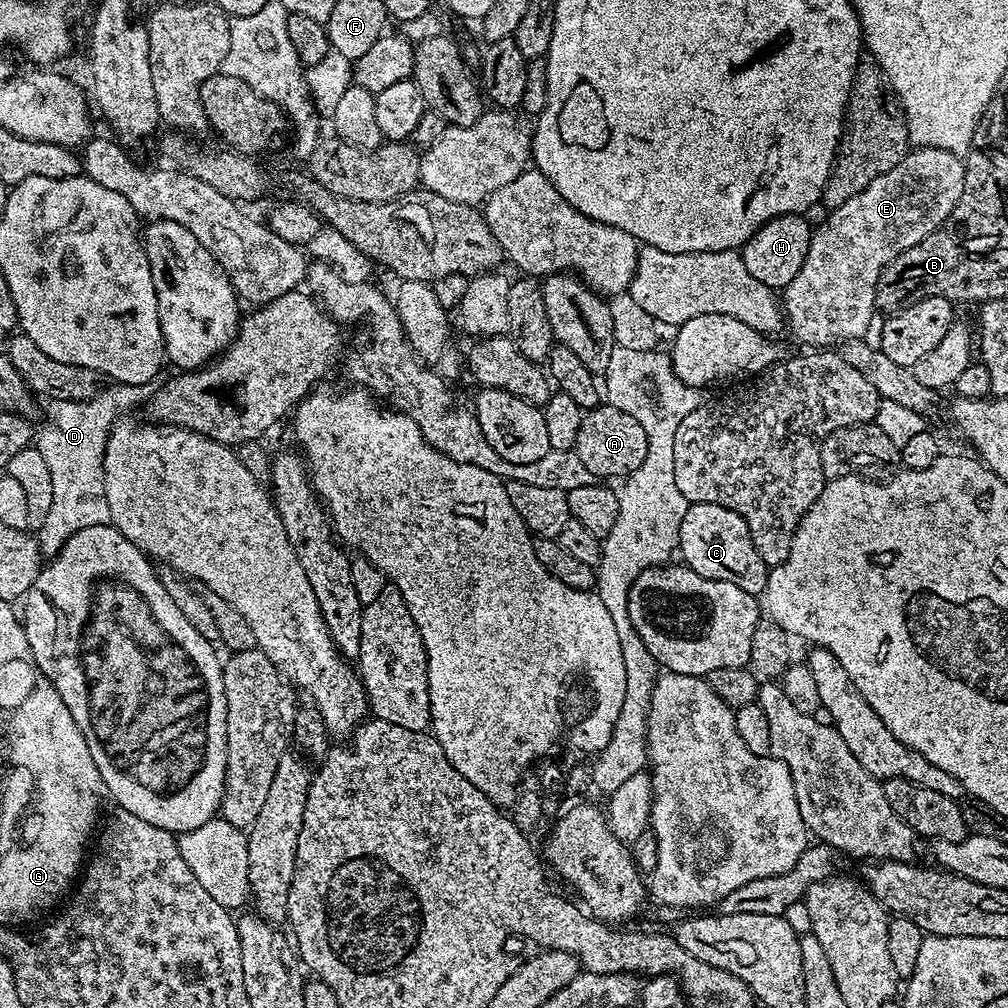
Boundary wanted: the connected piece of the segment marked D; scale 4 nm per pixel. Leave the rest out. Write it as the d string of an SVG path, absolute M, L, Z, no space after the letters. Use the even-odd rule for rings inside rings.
M163 377L140 384L111 383L86 401L53 400L48 406L50 420L36 436L36 447L53 479L53 505L42 526L36 530L43 557L54 558L78 530L111 523L106 499L104 460L106 442L116 423L132 404L145 405L164 385Z

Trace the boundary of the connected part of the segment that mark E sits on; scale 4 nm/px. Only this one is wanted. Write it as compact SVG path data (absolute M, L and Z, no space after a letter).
M913 147L908 155L902 158L902 162L898 162L898 166L894 166L894 170L886 170L886 174L878 174L878 178L874 178L874 182L870 182L870 186L866 190L862 190L862 194L854 194L854 198L842 202L842 206L831 209L827 213L828 217L825 218L824 225L813 231L810 250L806 254L806 262L802 262L802 270L798 270L794 282L790 282L787 288L783 289L782 308L786 313L786 328L789 328L802 343L808 344L804 346L836 346L836 343L839 345L841 342L867 337L868 327L872 324L872 315L877 315L878 312L876 288L880 285L880 276L884 273L885 266L894 262L894 258L898 258L898 254L902 254L910 246L918 246L918 242L922 242L922 238L934 234L934 230L943 226L946 218L954 210L954 206L958 206L958 198L962 198L965 171L965 161L955 152L946 148Z

